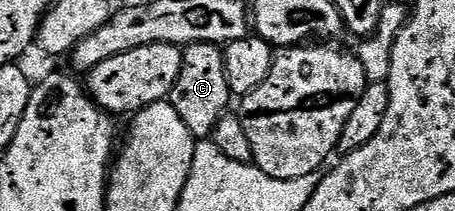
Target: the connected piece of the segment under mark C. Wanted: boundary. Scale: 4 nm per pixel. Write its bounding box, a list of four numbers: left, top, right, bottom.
[169,41,233,139]

